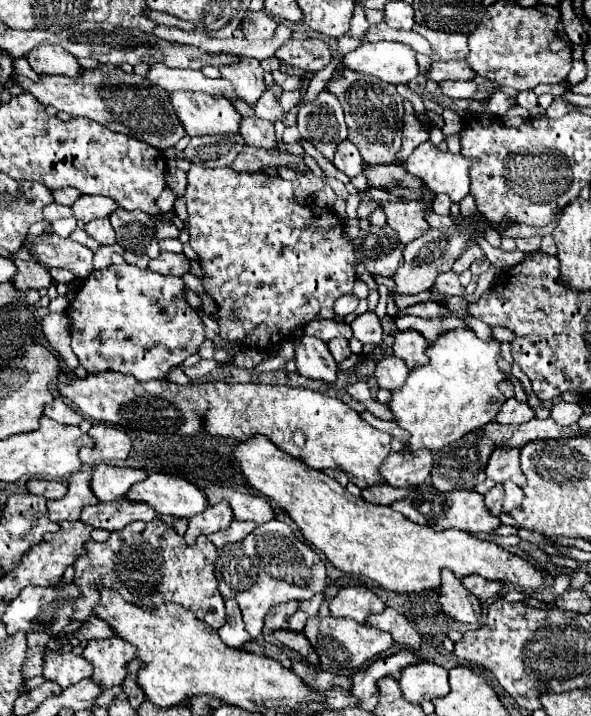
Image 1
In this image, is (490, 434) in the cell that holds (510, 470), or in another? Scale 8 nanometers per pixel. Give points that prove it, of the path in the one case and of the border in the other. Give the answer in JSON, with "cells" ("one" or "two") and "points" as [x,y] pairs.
{"cells":"two","points":[[487,477],[485,473],[485,465],[488,463],[488,458],[492,455],[493,449],[501,447],[514,447],[520,449]]}

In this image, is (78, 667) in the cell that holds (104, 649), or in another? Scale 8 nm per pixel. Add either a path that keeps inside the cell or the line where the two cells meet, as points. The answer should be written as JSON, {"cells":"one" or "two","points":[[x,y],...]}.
{"cells":"two","points":[[82,656],[82,658],[85,658],[90,664],[92,664],[93,670],[89,679]]}

